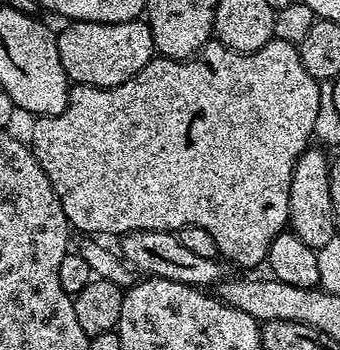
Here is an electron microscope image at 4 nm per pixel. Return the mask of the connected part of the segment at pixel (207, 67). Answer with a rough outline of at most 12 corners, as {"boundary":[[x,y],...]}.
{"boundary":[[212,40],[29,143],[87,236],[284,233],[319,82]]}

